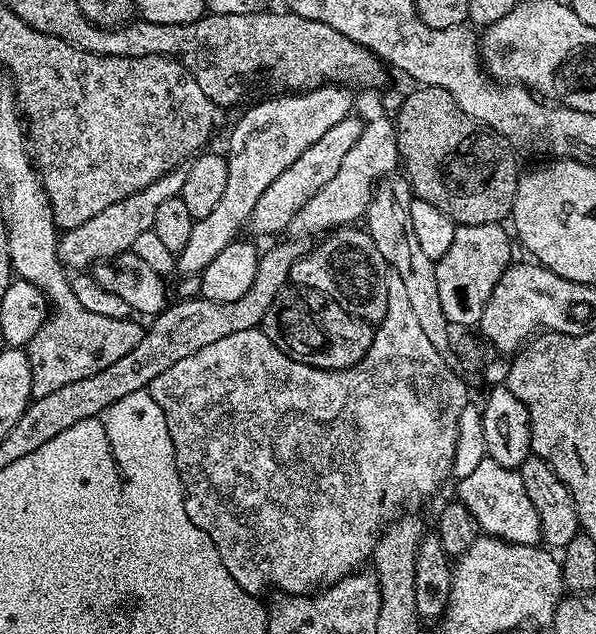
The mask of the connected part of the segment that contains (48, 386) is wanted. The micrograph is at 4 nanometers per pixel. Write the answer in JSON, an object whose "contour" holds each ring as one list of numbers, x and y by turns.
{"contour":[[69,285,49,287,48,298,52,303,52,313,40,332,32,336,30,345,25,347,32,368,30,393,34,398,43,398,64,388,64,384,76,384,76,380,104,372,104,368,116,364,116,360,122,359,136,348,136,344,140,344,144,326,130,318,96,316,94,312,80,308]]}

